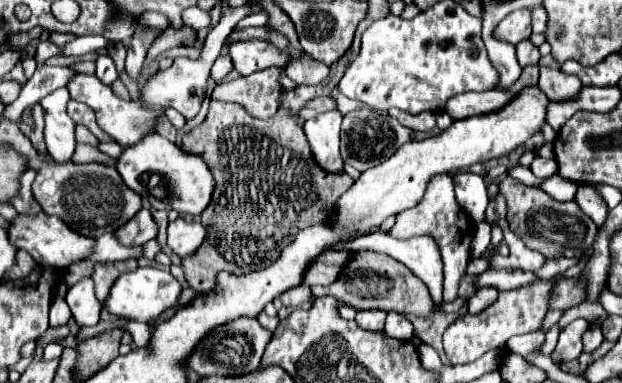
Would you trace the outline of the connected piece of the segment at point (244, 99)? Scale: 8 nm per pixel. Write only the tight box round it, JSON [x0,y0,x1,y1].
[213,69,283,119]

